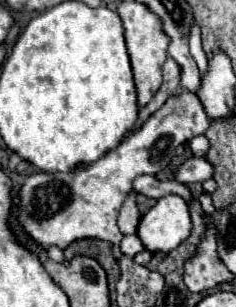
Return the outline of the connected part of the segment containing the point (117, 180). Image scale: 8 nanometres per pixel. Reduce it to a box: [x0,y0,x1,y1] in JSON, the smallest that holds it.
[19,91,211,258]

